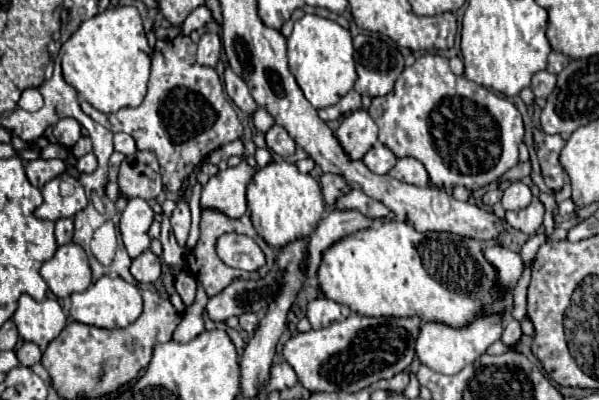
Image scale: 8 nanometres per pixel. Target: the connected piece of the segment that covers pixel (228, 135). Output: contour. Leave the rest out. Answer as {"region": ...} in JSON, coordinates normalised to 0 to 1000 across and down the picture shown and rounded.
{"region":[[[317,93],[260,103],[247,233],[230,268],[207,268],[187,288],[160,278],[140,248],[134,268],[147,293],[187,333],[207,328],[220,338],[234,378],[254,378],[267,408],[270,458],[287,483],[304,473],[304,453],[351,378],[404,343],[404,313],[384,253],[374,243],[374,218],[361,173],[327,158],[327,113]]]}

